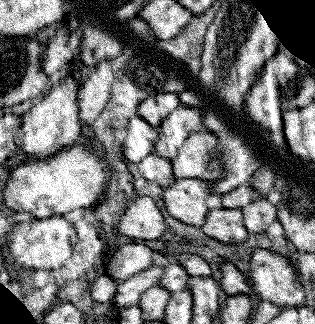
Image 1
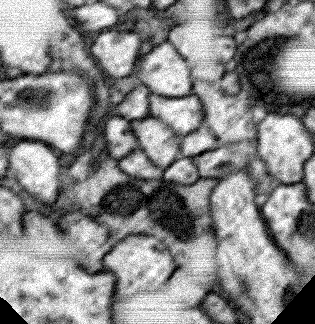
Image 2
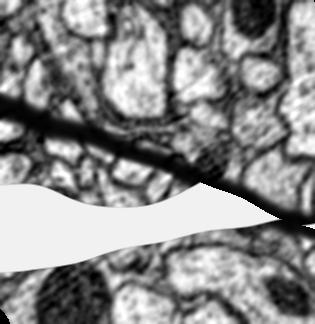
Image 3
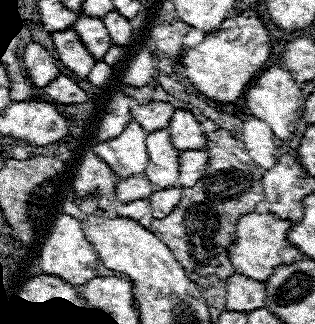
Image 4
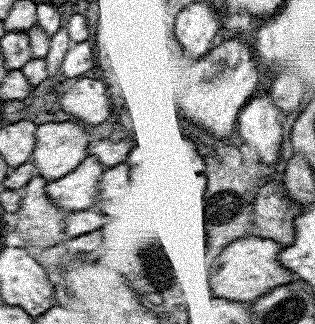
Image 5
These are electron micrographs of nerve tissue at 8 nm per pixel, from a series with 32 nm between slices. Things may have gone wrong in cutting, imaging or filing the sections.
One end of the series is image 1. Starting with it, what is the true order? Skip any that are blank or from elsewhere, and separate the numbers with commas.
1, 4, 3, 5, 2

